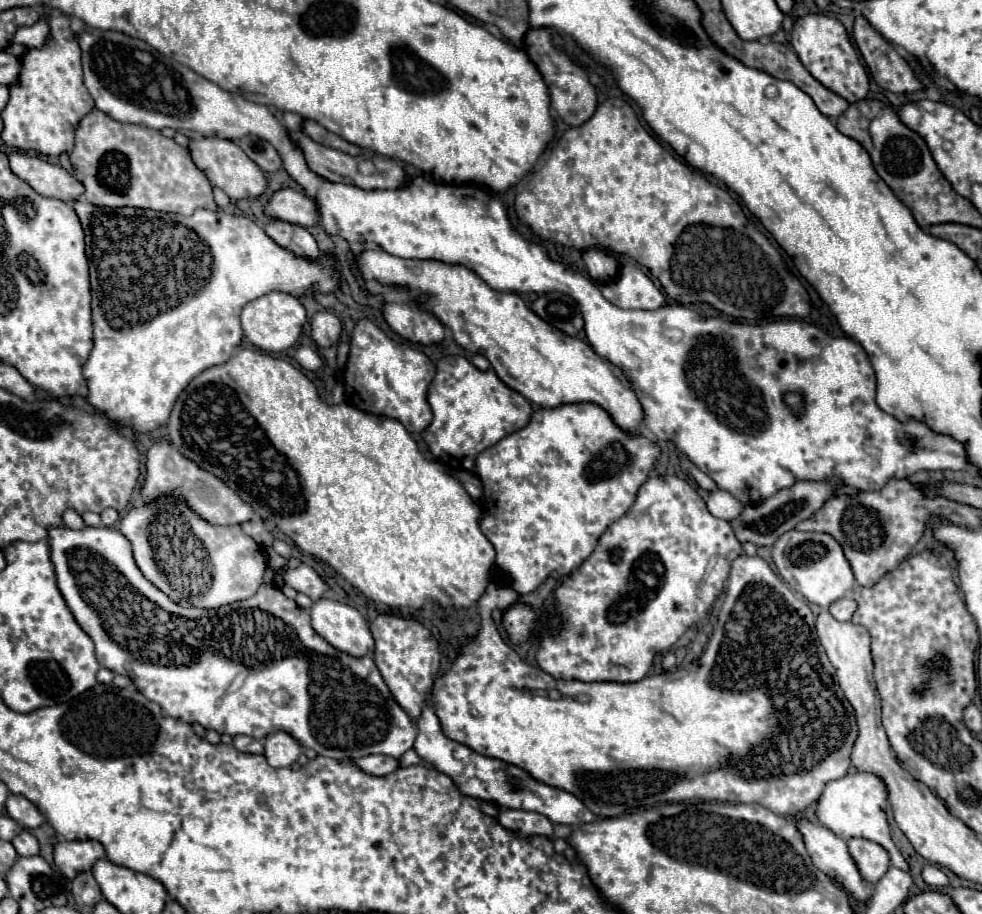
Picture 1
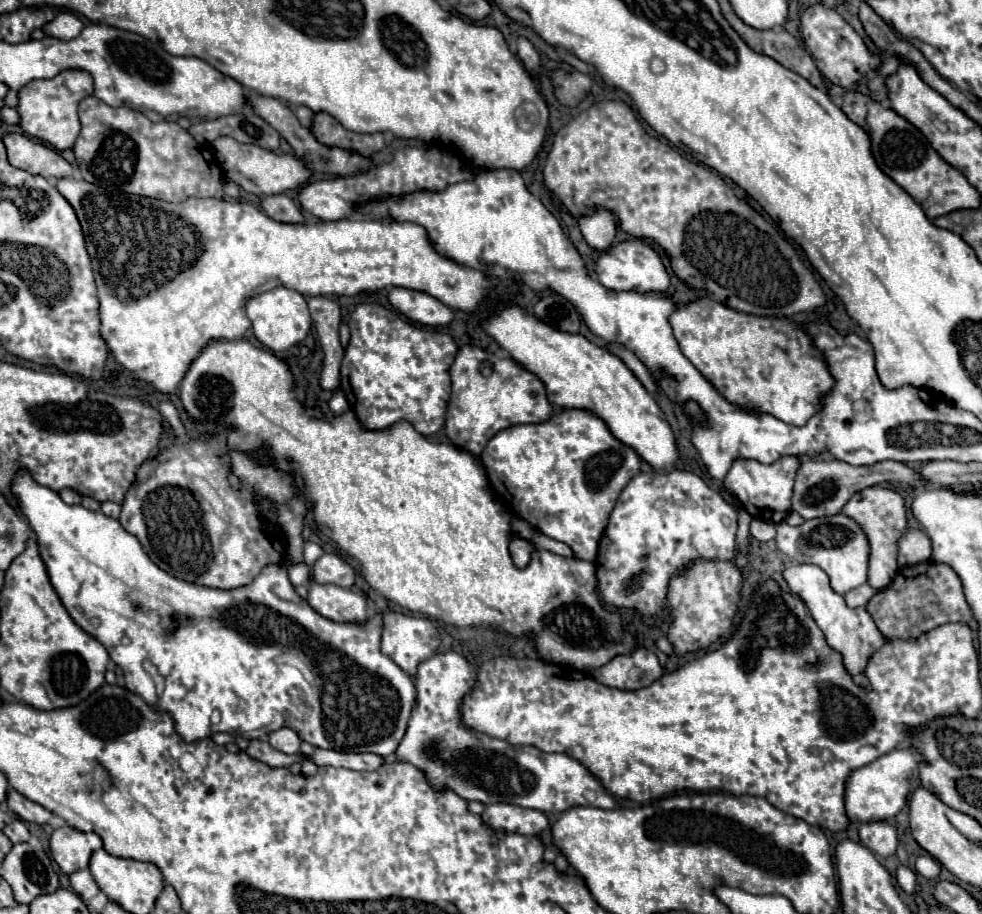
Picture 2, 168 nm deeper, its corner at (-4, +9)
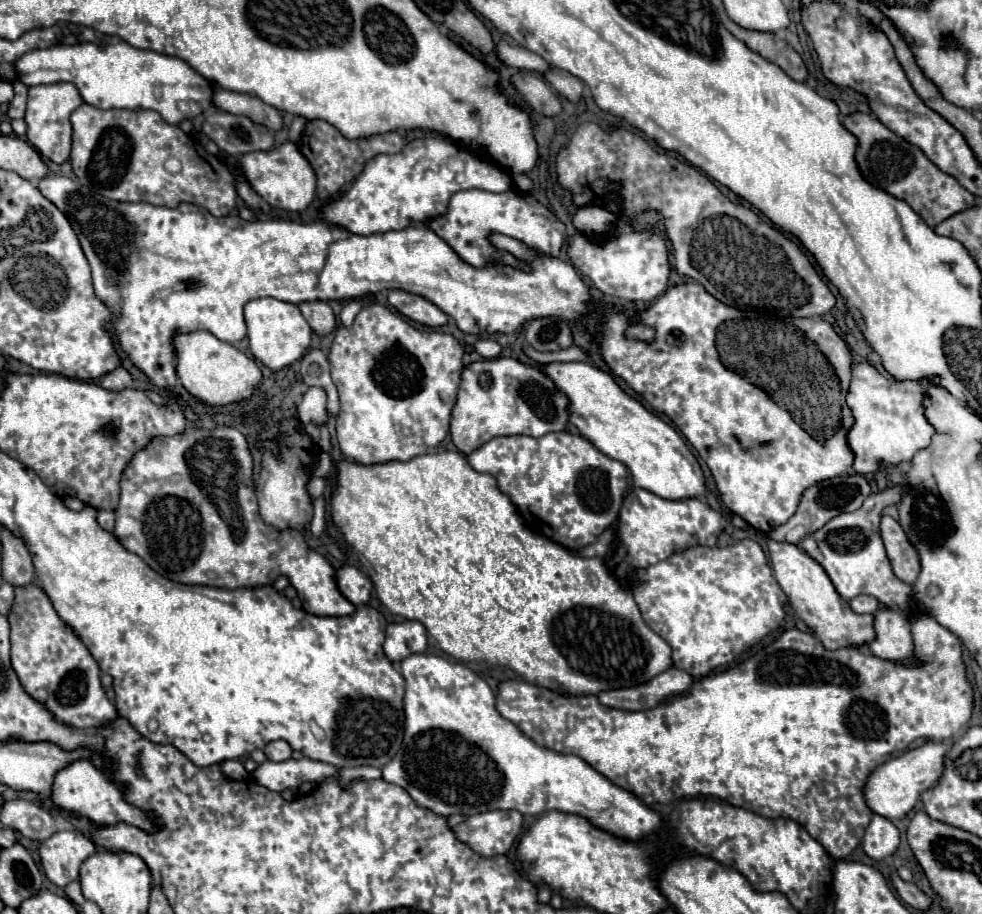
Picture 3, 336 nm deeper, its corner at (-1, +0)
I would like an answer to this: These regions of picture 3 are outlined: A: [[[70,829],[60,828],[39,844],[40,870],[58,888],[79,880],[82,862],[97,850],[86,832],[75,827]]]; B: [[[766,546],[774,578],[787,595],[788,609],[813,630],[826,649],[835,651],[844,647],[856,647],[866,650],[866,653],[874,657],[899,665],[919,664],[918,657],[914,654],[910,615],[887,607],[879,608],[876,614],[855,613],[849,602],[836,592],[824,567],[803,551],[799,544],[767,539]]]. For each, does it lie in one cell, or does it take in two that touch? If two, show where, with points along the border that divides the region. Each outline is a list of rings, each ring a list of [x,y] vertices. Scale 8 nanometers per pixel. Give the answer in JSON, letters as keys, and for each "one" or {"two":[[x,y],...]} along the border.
{"A":"one","B":{"two":[[874,614],[873,639],[866,642],[862,647]]}}

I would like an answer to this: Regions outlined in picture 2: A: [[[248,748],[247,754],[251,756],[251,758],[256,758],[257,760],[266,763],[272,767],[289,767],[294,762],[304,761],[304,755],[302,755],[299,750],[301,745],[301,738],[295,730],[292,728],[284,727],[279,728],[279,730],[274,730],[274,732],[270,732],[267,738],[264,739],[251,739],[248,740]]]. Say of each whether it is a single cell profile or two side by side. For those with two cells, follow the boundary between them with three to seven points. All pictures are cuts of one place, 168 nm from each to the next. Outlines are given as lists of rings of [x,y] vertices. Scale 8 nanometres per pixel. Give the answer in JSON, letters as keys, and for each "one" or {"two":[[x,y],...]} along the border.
{"A":{"two":[[267,738],[268,743],[278,751],[287,754],[300,753]]}}

